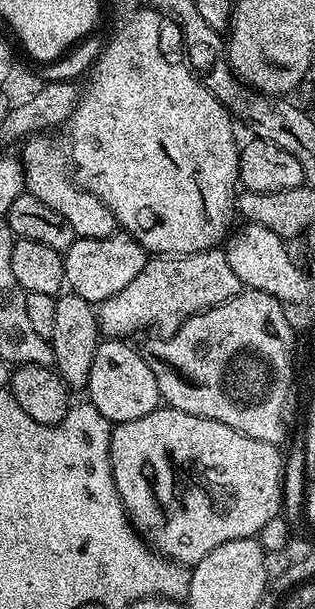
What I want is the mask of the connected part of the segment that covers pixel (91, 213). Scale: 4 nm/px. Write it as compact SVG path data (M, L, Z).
M46 132L37 136L30 136L21 143L20 161L26 177L26 188L29 194L36 196L48 208L56 208L68 224L72 224L75 235L79 238L104 238L112 236L119 229L118 221L113 212L92 192L88 192L83 186L79 186L72 177L72 166L68 161L67 151L51 135Z

